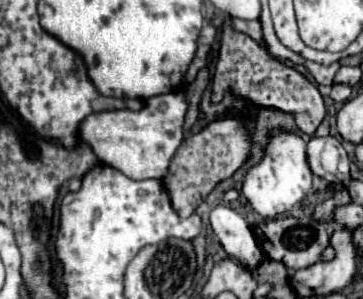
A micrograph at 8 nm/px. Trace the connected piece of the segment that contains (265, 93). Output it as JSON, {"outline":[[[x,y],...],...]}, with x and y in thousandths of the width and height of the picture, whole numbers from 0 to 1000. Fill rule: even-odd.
{"outline":[[[634,64],[612,104],[590,278],[612,278],[623,298],[639,298],[650,318],[678,324],[700,351],[760,358],[760,365],[810,378],[821,431],[843,452],[865,452],[898,385],[898,358],[893,358],[887,318],[871,298],[871,284],[854,278],[815,231],[771,211],[760,191],[749,191],[738,177],[738,164],[727,151],[716,151],[694,124],[683,124],[672,110],[650,110],[634,90]]]}

